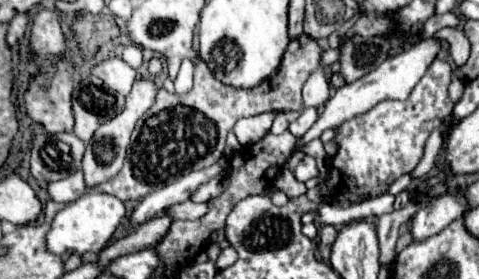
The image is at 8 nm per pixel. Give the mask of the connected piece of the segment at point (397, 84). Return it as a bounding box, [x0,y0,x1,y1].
[298,38,440,144]

